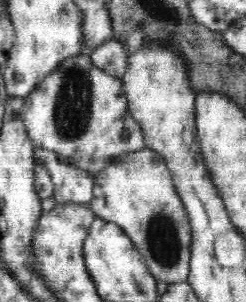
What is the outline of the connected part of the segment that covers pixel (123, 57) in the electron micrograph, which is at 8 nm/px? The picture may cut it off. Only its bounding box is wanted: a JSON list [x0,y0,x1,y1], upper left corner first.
[89,39,128,79]

